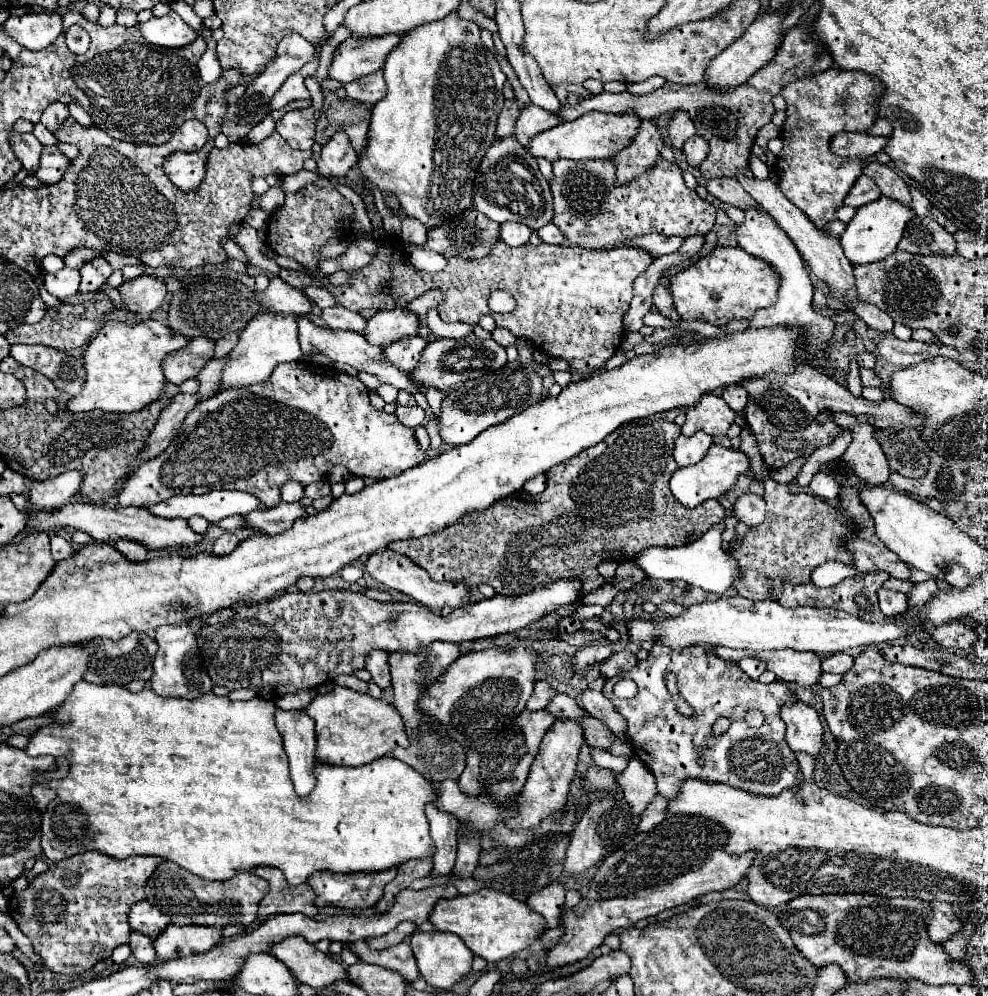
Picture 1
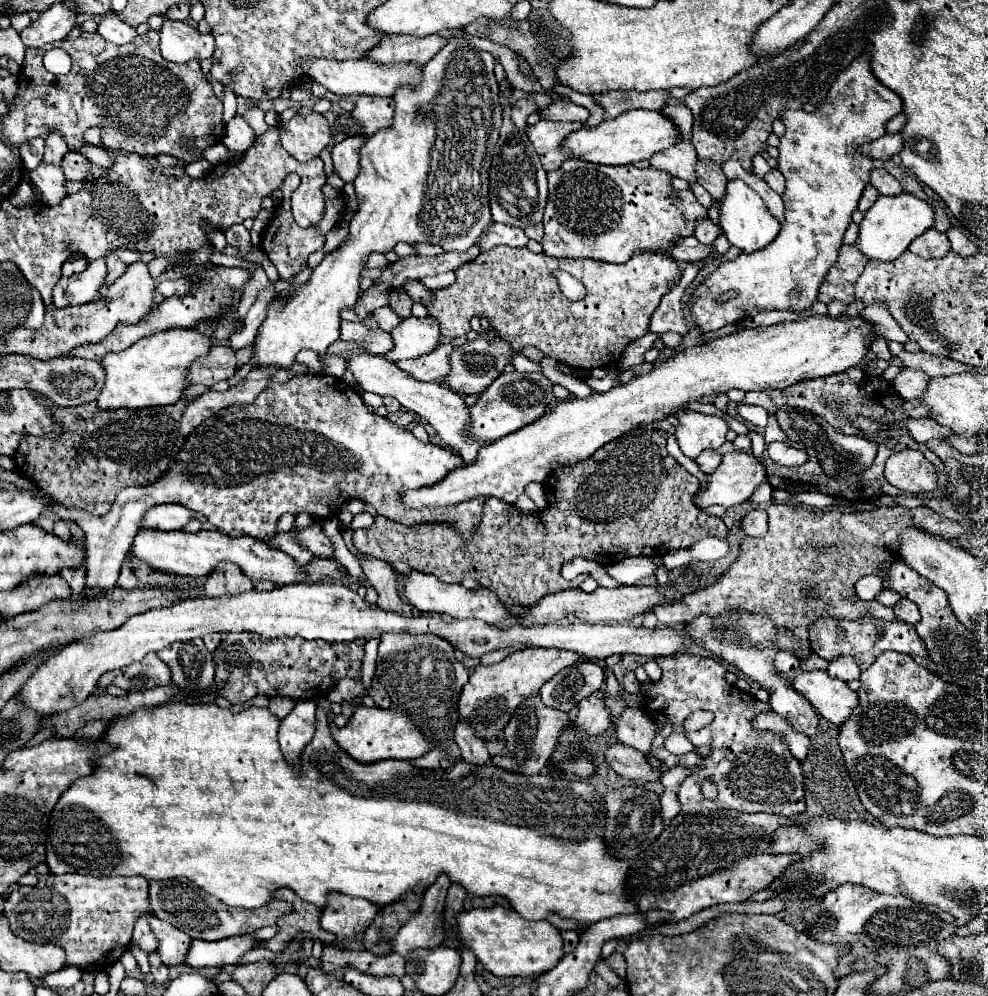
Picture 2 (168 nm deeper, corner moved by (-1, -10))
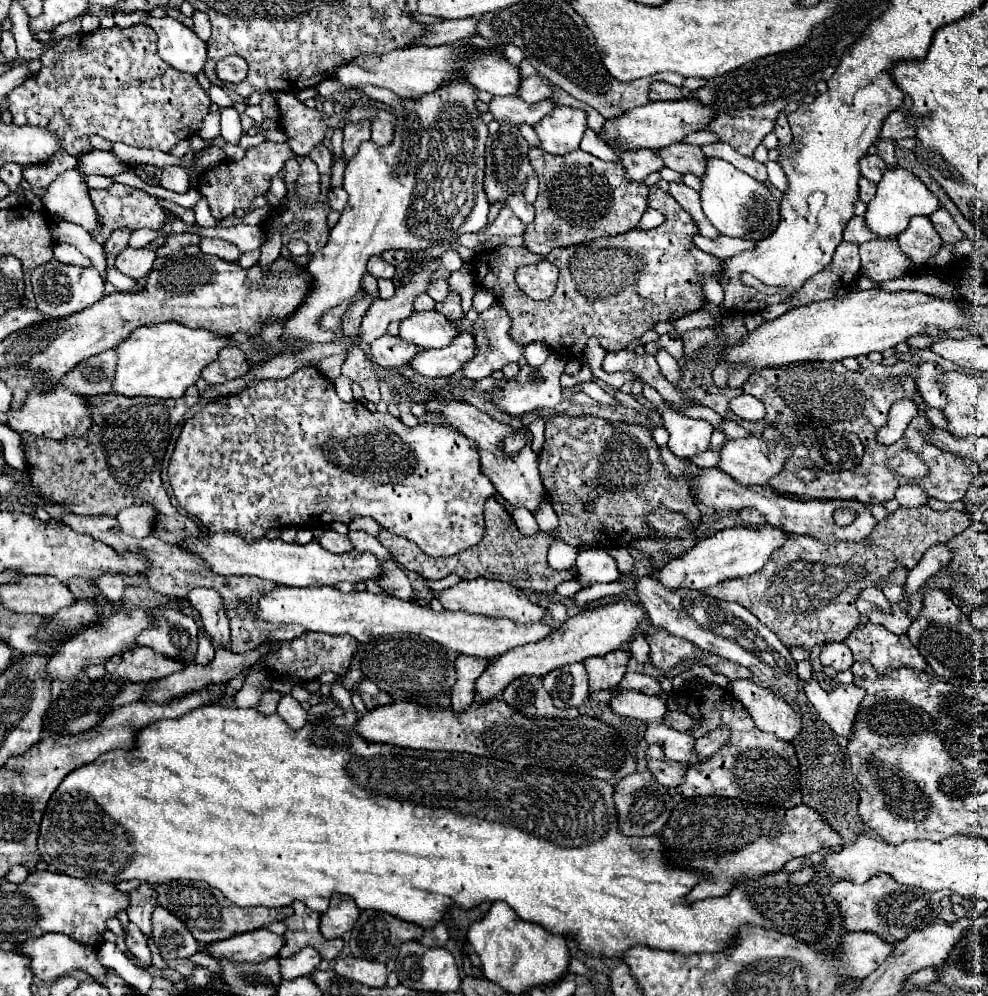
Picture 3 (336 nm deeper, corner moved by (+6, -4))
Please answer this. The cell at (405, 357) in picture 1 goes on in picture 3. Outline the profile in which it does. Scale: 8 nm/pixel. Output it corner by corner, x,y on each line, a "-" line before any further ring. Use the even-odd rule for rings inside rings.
460,332
452,344
440,350
422,350
412,360
412,368
428,378
448,378
456,374
476,354
476,342
470,332

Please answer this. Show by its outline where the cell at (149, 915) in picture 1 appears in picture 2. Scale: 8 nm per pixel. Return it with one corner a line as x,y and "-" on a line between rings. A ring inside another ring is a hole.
151,916
149,918
149,926
153,930
153,934
157,936
157,954
159,958
167,964
167,966
173,966
173,964
183,964
185,960
185,954
187,954
187,948
189,948
189,942
191,938
177,930
175,926

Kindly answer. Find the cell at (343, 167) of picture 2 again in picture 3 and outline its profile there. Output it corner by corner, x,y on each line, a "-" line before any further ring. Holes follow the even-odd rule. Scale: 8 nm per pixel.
370,120
346,122
346,126
344,126
344,160
350,160
364,140
370,140

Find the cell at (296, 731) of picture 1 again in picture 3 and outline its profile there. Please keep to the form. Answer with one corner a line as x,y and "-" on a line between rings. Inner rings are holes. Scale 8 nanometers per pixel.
284,694
278,702
278,716
282,720
286,720
290,724
290,728
302,728
306,724
306,710
300,706
300,702
296,698
292,698
290,694

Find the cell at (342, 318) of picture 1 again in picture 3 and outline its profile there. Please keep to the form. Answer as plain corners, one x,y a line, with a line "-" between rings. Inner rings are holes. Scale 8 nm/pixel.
384,334
378,340
374,340
370,348
372,360
388,370
400,370
408,366
418,352
420,348
416,348
414,344
408,344
406,340
390,334

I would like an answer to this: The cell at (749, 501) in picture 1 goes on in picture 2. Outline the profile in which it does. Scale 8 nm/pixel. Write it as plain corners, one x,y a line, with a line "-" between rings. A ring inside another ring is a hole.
755,508
751,510
743,520
741,520
741,528
747,536
753,538
761,538
763,534
767,534
767,512
763,508

